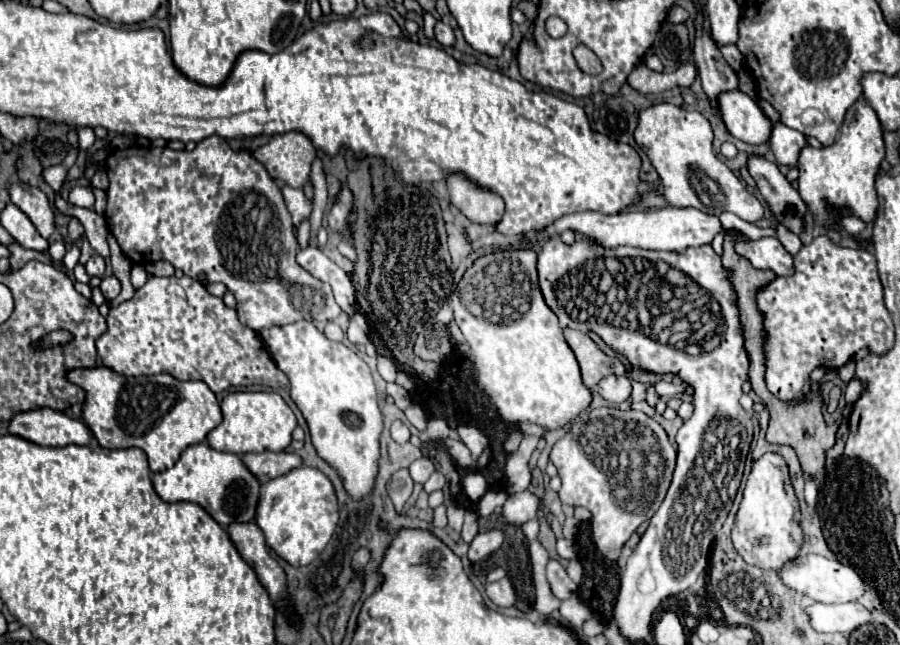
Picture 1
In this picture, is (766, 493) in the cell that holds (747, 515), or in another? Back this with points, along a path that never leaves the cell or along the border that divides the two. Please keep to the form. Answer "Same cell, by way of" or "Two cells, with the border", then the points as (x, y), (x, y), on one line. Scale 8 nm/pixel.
Same cell, by way of (756, 504)

